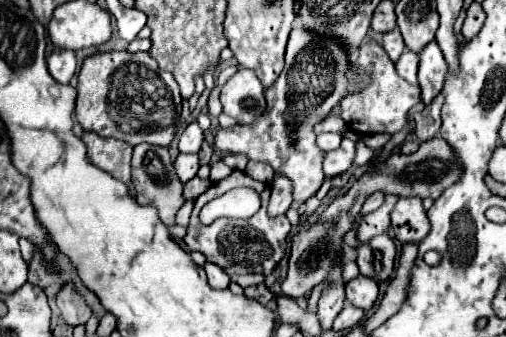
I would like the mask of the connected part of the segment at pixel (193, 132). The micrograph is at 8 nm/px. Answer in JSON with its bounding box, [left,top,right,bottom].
[179,121,203,153]

